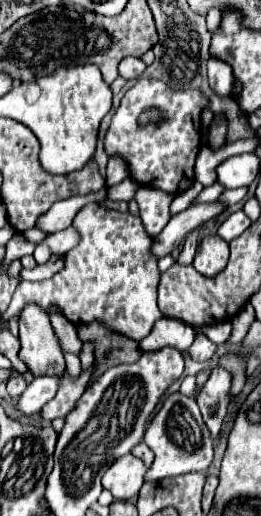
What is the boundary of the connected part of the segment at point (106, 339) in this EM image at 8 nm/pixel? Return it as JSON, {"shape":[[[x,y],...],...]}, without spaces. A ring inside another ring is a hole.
{"shape":[[[101,323],[79,325],[77,333],[79,333],[81,341],[95,345],[95,349],[93,349],[95,371],[93,371],[87,387],[91,387],[109,367],[115,367],[121,363],[135,363],[141,357],[141,349],[139,349],[137,341],[127,339],[119,333],[111,333]]]}

